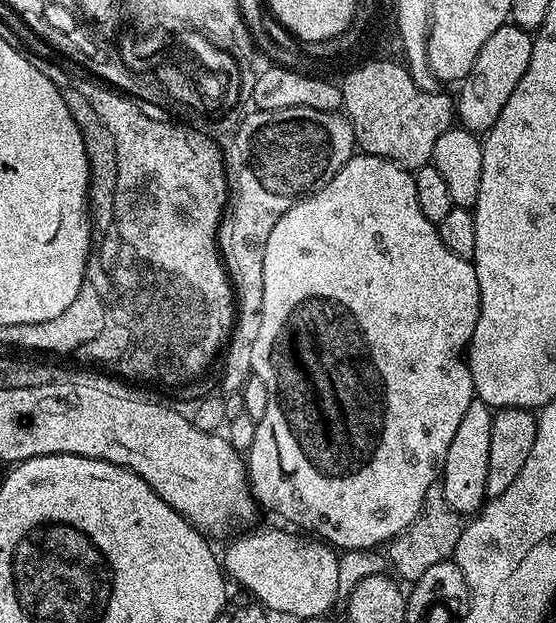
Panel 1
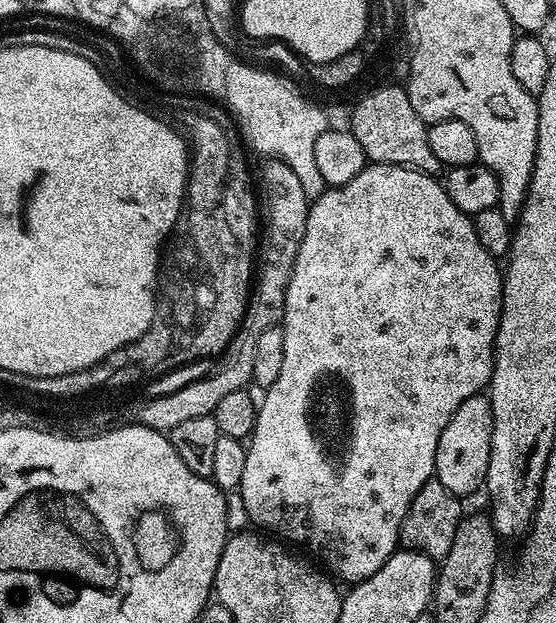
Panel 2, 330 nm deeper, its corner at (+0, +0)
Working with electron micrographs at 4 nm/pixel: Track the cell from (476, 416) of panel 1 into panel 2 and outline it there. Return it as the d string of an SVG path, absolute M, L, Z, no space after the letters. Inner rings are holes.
M487 395L471 396L454 410L450 422L446 422L446 430L442 430L442 438L438 438L436 451L435 479L450 490L450 494L467 498L471 492L481 491L488 479L490 466L490 442L494 430L494 414L492 402Z

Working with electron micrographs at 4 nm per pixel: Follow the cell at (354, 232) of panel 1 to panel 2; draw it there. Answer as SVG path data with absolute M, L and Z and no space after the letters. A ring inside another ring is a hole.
M369 163L360 171L358 178L350 178L350 182L346 182L337 188L329 187L311 201L306 218L306 234L302 238L302 246L298 250L298 258L290 278L290 286L286 290L286 310L282 321L284 337L286 338L286 354L282 358L282 371L278 373L278 382L274 382L274 386L270 386L263 393L264 401L259 401L256 427L251 432L250 439L246 444L248 450L246 470L242 473L242 482L238 489L248 511L249 521L257 529L263 530L289 545L301 544L302 547L309 548L317 556L315 559L329 573L335 574L337 577L340 575L342 579L348 580L347 582L369 580L375 572L382 570L384 563L391 558L393 552L397 551L400 543L400 527L406 518L406 512L410 510L410 502L414 502L414 494L418 494L418 490L422 490L422 486L427 480L433 479L436 470L438 438L442 438L442 430L446 430L446 422L450 422L454 410L458 410L458 406L462 406L462 402L466 402L466 398L481 395L489 387L492 379L492 351L496 349L496 335L498 334L498 322L502 314L502 298L504 297L502 268L501 265L496 264L499 264L497 257L491 256L482 246L482 242L478 242L473 217L467 216L465 212L458 210L458 206L454 206L454 202L450 202L450 194L446 194L443 183L437 177L428 176L416 168Z

